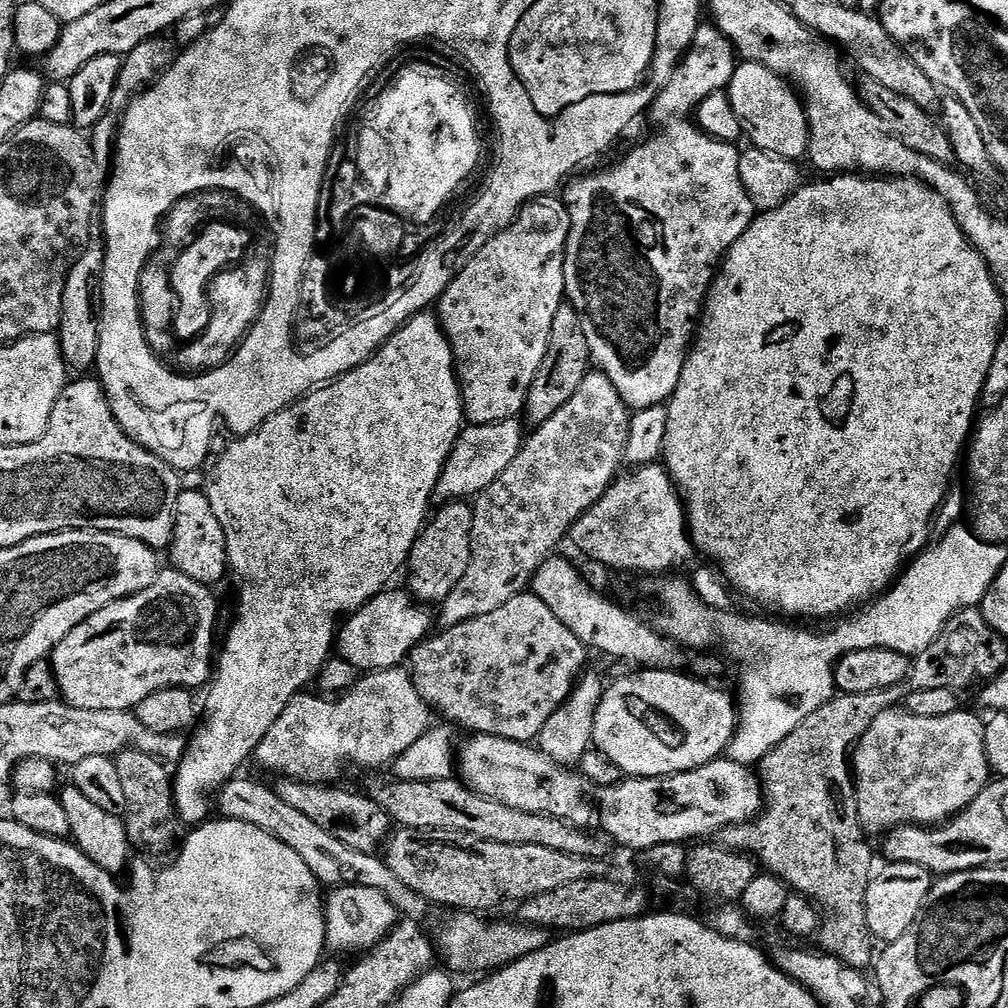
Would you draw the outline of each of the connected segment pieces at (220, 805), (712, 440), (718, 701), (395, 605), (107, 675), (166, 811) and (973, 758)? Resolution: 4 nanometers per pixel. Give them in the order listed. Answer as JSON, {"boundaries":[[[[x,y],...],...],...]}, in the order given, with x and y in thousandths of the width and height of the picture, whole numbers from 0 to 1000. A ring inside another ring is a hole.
{"boundaries":[[[[231,772],[221,778],[213,787],[212,802],[214,802],[219,811],[223,813],[235,813],[236,815],[244,815],[248,819],[256,819],[256,823],[264,823],[264,827],[268,827],[276,835],[280,835],[284,839],[288,839],[288,843],[292,843],[292,847],[296,847],[296,851],[300,851],[300,855],[304,855],[304,859],[308,859],[310,866],[313,868],[313,872],[318,878],[325,879],[330,876],[329,865],[333,865],[333,869],[338,878],[341,879],[359,879],[367,883],[375,883],[375,887],[379,887],[390,897],[394,906],[398,910],[420,914],[420,909],[427,904],[425,894],[420,893],[415,887],[411,887],[411,883],[407,883],[407,879],[395,875],[391,865],[383,859],[381,853],[368,845],[360,845],[359,843],[347,843],[347,839],[343,839],[343,835],[335,835],[335,831],[331,831],[331,827],[319,823],[319,819],[315,819],[315,815],[312,815],[309,812],[304,812],[304,808],[299,808],[297,804],[291,804],[285,796],[280,796],[280,792],[276,792],[273,781],[257,778],[254,774],[238,774],[239,772]]],[[[829,173],[829,174],[826,174],[826,175],[825,175],[825,176],[824,176],[824,177],[821,177],[821,178],[818,178],[818,179],[821,179],[821,180],[819,180],[819,181],[818,181],[818,183],[803,183],[803,181],[802,181],[802,182],[799,182],[799,183],[798,183],[798,184],[797,184],[797,185],[795,185],[795,186],[794,186],[794,187],[793,187],[793,188],[791,188],[791,189],[790,189],[790,190],[789,190],[789,191],[787,191],[787,193],[786,193],[786,194],[785,194],[785,195],[783,195],[783,197],[782,197],[782,198],[780,198],[780,199],[778,199],[778,200],[776,200],[776,202],[775,202],[775,203],[774,203],[774,204],[772,204],[772,205],[771,205],[771,206],[770,206],[770,207],[764,207],[764,209],[763,209],[763,210],[754,210],[754,211],[753,211],[753,213],[751,213],[751,215],[750,215],[750,217],[749,217],[749,218],[747,218],[747,219],[746,219],[746,222],[745,222],[745,224],[743,224],[743,226],[742,226],[742,227],[741,227],[741,228],[740,228],[740,232],[736,232],[736,236],[732,236],[732,240],[728,240],[728,244],[727,244],[727,245],[726,245],[726,246],[725,246],[725,247],[724,247],[724,248],[723,248],[723,249],[722,249],[722,253],[721,253],[721,254],[719,254],[719,255],[718,255],[718,257],[717,257],[717,259],[716,259],[716,261],[715,261],[715,263],[714,263],[714,265],[713,265],[713,267],[712,267],[712,273],[711,273],[711,275],[710,275],[710,277],[709,277],[709,278],[707,278],[707,279],[706,279],[706,284],[705,284],[705,286],[703,286],[703,288],[702,288],[702,293],[701,293],[701,295],[700,295],[700,297],[699,297],[699,299],[698,299],[698,308],[697,308],[697,311],[696,311],[696,313],[695,313],[695,314],[694,314],[694,316],[693,316],[693,318],[692,318],[692,324],[691,324],[691,326],[690,326],[690,331],[689,331],[689,334],[688,334],[688,340],[688,340],[688,342],[687,342],[687,344],[686,344],[686,346],[685,346],[685,348],[684,348],[684,350],[683,350],[683,358],[682,358],[682,359],[681,359],[681,363],[680,363],[680,364],[679,364],[679,366],[678,366],[678,367],[677,367],[677,375],[673,375],[673,383],[672,383],[672,384],[671,384],[671,386],[670,386],[670,387],[669,387],[669,391],[668,391],[668,392],[667,392],[667,395],[666,395],[666,397],[664,397],[664,398],[663,398],[663,400],[662,400],[662,402],[661,402],[661,404],[662,404],[662,406],[663,406],[663,414],[662,414],[662,415],[661,415],[661,435],[660,435],[660,436],[659,436],[659,450],[658,450],[658,453],[657,453],[657,459],[658,459],[658,461],[659,461],[659,463],[660,463],[660,464],[662,464],[662,466],[663,466],[663,470],[664,470],[664,472],[666,472],[666,474],[667,474],[667,478],[668,478],[668,480],[670,480],[670,481],[671,481],[671,487],[672,487],[672,488],[673,488],[673,489],[674,489],[674,491],[675,491],[675,494],[676,494],[676,496],[677,496],[677,497],[678,497],[678,500],[679,500],[679,507],[680,507],[680,509],[681,509],[681,511],[682,511],[682,513],[683,513],[683,530],[684,530],[684,532],[686,532],[686,533],[687,533],[687,538],[688,538],[688,541],[688,541],[688,544],[689,544],[689,547],[690,547],[690,548],[691,548],[691,549],[694,549],[694,548],[699,548],[699,550],[700,550],[700,551],[702,551],[702,552],[703,552],[703,554],[704,554],[704,555],[706,555],[706,556],[703,556],[703,557],[706,557],[706,558],[708,558],[708,560],[709,560],[709,563],[711,563],[711,563],[713,563],[713,564],[714,564],[714,566],[715,566],[715,567],[717,567],[717,569],[718,569],[718,574],[719,574],[719,575],[721,575],[721,576],[722,576],[722,578],[723,578],[723,580],[725,580],[725,582],[726,582],[726,583],[727,583],[727,584],[729,584],[729,586],[730,586],[730,587],[731,587],[731,588],[733,588],[733,590],[734,590],[734,587],[735,587],[735,589],[736,589],[736,590],[738,590],[738,591],[739,591],[739,593],[740,593],[740,594],[742,594],[742,595],[747,595],[747,597],[748,597],[748,598],[750,598],[750,599],[751,599],[751,601],[752,601],[752,602],[754,602],[754,603],[759,603],[759,605],[760,605],[760,606],[762,606],[762,607],[759,607],[759,608],[762,608],[762,609],[770,609],[770,608],[766,608],[766,607],[775,607],[775,609],[776,609],[776,610],[778,610],[778,611],[775,611],[775,612],[778,612],[778,613],[786,613],[786,612],[782,612],[782,611],[807,611],[807,613],[808,613],[808,614],[810,614],[810,615],[817,615],[817,614],[819,614],[819,613],[820,613],[820,611],[829,611],[829,610],[830,610],[830,611],[829,611],[829,612],[832,612],[832,611],[833,611],[833,610],[834,610],[834,609],[837,609],[837,608],[840,608],[840,607],[841,607],[841,606],[842,606],[842,605],[845,605],[845,604],[848,604],[848,603],[849,603],[849,602],[850,602],[850,601],[857,601],[857,600],[860,600],[860,599],[861,599],[861,598],[862,598],[862,596],[864,596],[864,595],[865,595],[865,594],[866,594],[866,593],[869,593],[869,592],[872,592],[872,591],[873,591],[873,590],[874,590],[874,588],[876,588],[876,587],[877,587],[877,586],[878,586],[878,584],[880,584],[880,583],[881,583],[881,582],[882,582],[882,580],[884,580],[884,579],[885,579],[885,578],[886,578],[886,576],[888,576],[888,575],[889,575],[889,574],[890,574],[890,572],[892,572],[892,571],[893,571],[893,570],[894,570],[894,568],[896,568],[896,567],[897,567],[897,566],[898,566],[898,563],[899,563],[899,561],[900,561],[900,560],[901,560],[901,559],[902,559],[902,557],[904,557],[904,556],[905,556],[905,555],[906,555],[906,554],[908,554],[908,553],[910,553],[910,552],[912,552],[912,551],[913,551],[913,549],[914,549],[914,548],[916,548],[916,547],[917,547],[917,545],[918,545],[918,543],[919,543],[919,539],[920,539],[920,538],[921,538],[921,537],[919,537],[919,536],[920,536],[920,534],[921,534],[921,520],[922,520],[922,524],[923,524],[923,521],[924,521],[924,520],[925,520],[925,519],[926,519],[926,516],[927,516],[927,513],[928,513],[928,512],[929,512],[929,511],[930,511],[930,509],[932,509],[932,506],[933,506],[933,499],[934,499],[934,497],[936,497],[936,496],[937,496],[937,493],[938,493],[938,492],[938,492],[938,491],[939,491],[939,490],[940,490],[940,488],[941,488],[941,486],[942,486],[942,481],[940,481],[940,475],[942,475],[942,474],[943,474],[943,472],[944,472],[944,467],[946,467],[946,466],[947,466],[947,464],[948,464],[948,455],[950,455],[950,454],[951,454],[951,452],[952,452],[952,455],[953,455],[953,452],[954,452],[954,449],[955,449],[955,448],[956,448],[956,447],[957,447],[957,444],[958,444],[958,441],[959,441],[959,440],[960,440],[960,439],[961,439],[961,437],[962,437],[962,430],[963,430],[963,429],[964,429],[964,428],[965,428],[965,425],[966,425],[966,418],[967,418],[967,417],[968,417],[968,416],[969,416],[969,413],[970,413],[970,408],[969,408],[969,409],[968,409],[968,400],[969,400],[969,401],[970,401],[970,402],[971,402],[971,401],[972,401],[972,400],[973,400],[973,397],[974,397],[974,394],[975,394],[975,391],[976,391],[976,380],[977,380],[977,379],[978,379],[978,375],[979,375],[979,374],[980,374],[980,368],[981,368],[981,367],[982,367],[982,363],[983,363],[983,362],[984,362],[984,360],[985,360],[985,359],[986,359],[986,351],[987,351],[987,350],[988,350],[988,348],[989,348],[989,347],[990,347],[990,343],[991,343],[991,342],[992,342],[992,334],[993,334],[993,332],[994,332],[994,330],[995,330],[995,329],[996,329],[996,328],[997,328],[997,325],[996,325],[996,303],[998,303],[998,298],[997,298],[997,297],[996,297],[996,296],[995,296],[995,294],[993,294],[993,292],[992,292],[992,289],[991,289],[991,287],[989,287],[989,286],[988,286],[988,280],[987,280],[987,278],[985,278],[985,276],[984,276],[984,270],[983,270],[983,269],[982,269],[982,267],[981,267],[981,266],[980,266],[980,261],[979,261],[979,260],[977,260],[977,258],[976,258],[976,255],[975,255],[975,254],[973,254],[973,253],[972,253],[972,250],[971,250],[971,249],[970,249],[970,248],[969,248],[969,247],[968,247],[968,246],[967,246],[967,244],[965,244],[965,243],[964,243],[964,241],[963,241],[963,240],[962,240],[962,239],[960,239],[960,238],[959,238],[959,236],[958,236],[958,235],[957,235],[957,234],[956,234],[956,230],[955,230],[955,228],[953,228],[953,226],[952,226],[952,225],[951,225],[951,224],[950,224],[950,220],[949,220],[949,219],[948,219],[948,217],[947,217],[947,216],[946,216],[946,212],[945,212],[945,211],[944,211],[944,210],[943,210],[943,208],[942,208],[942,207],[940,207],[940,205],[939,205],[939,204],[938,204],[938,200],[935,200],[935,196],[934,196],[934,195],[933,195],[933,193],[931,193],[931,191],[929,191],[929,190],[926,190],[926,189],[925,189],[925,188],[923,188],[923,187],[921,187],[921,186],[919,186],[919,185],[918,185],[918,184],[917,184],[917,183],[914,183],[914,182],[913,182],[913,180],[911,180],[911,179],[903,179],[903,178],[900,178],[900,177],[862,177],[862,176],[861,176],[861,175],[860,175],[860,174],[857,174],[857,173]]],[[[640,663],[638,665],[627,665],[624,671],[619,671],[616,675],[611,675],[602,680],[597,688],[596,698],[593,700],[592,708],[589,709],[589,722],[587,737],[590,745],[595,746],[605,756],[618,766],[623,772],[636,774],[637,772],[657,772],[658,770],[668,770],[669,768],[677,768],[684,766],[689,762],[700,760],[705,754],[713,754],[721,747],[722,739],[726,737],[728,728],[730,727],[730,715],[732,713],[732,698],[722,687],[717,687],[714,683],[709,683],[709,678],[703,677],[698,673],[691,673],[689,670],[682,669],[675,665],[664,665],[662,663]]],[[[382,585],[374,589],[365,599],[360,599],[353,607],[340,616],[335,627],[336,654],[347,657],[358,668],[382,667],[384,663],[397,663],[408,652],[409,644],[430,626],[431,615],[425,612],[426,604],[410,595],[404,586]]],[[[163,565],[155,572],[153,578],[145,581],[145,585],[135,587],[133,590],[120,595],[114,595],[111,599],[106,599],[101,605],[89,609],[89,613],[85,613],[77,621],[73,621],[73,625],[69,625],[69,629],[65,629],[65,633],[62,633],[62,637],[58,637],[58,641],[52,646],[50,652],[51,661],[60,682],[59,689],[63,697],[73,700],[77,704],[125,704],[130,706],[143,693],[162,683],[195,685],[194,683],[200,682],[199,684],[201,684],[207,678],[212,667],[210,642],[214,639],[214,591],[210,587],[213,586],[207,580],[192,577],[192,573],[185,573],[185,569],[174,565]]],[[[127,741],[113,753],[124,788],[125,804],[121,813],[125,819],[127,834],[136,844],[148,843],[151,847],[170,848],[178,842],[188,823],[175,807],[174,790],[171,784],[173,774],[168,761],[137,742]]],[[[890,700],[871,708],[843,751],[845,768],[849,776],[849,799],[854,818],[862,826],[880,826],[896,817],[928,819],[944,813],[982,777],[982,763],[978,752],[977,715],[964,706],[953,704],[936,712],[911,712]]]]}

